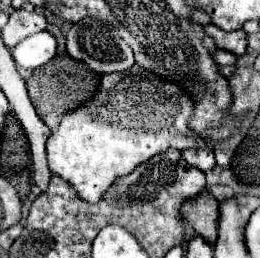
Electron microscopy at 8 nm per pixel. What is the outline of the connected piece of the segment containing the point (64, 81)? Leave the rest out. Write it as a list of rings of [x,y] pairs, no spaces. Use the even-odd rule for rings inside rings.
[[[55,55],[47,65],[33,71],[33,75],[27,79],[27,89],[29,89],[31,101],[37,109],[37,115],[53,131],[53,129],[57,129],[57,125],[65,113],[77,109],[77,105],[83,105],[85,101],[89,101],[89,97],[93,97],[93,93],[97,93],[99,81],[101,81],[99,73],[87,69],[85,63],[71,59],[69,55]]]

